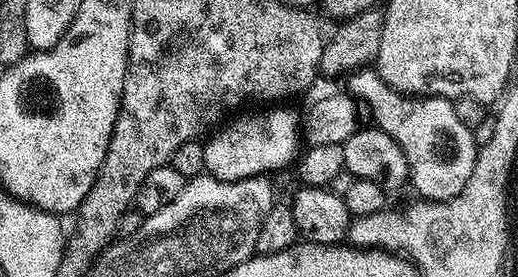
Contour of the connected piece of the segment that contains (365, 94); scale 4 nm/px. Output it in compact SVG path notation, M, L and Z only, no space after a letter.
M374 67L359 68L351 72L348 78L349 92L370 108L374 116L373 124L400 143L410 164L408 181L411 186L414 184L417 196L435 203L449 203L461 197L474 176L480 146L474 141L473 129L460 121L460 115L456 115L454 101L444 97L399 92Z

